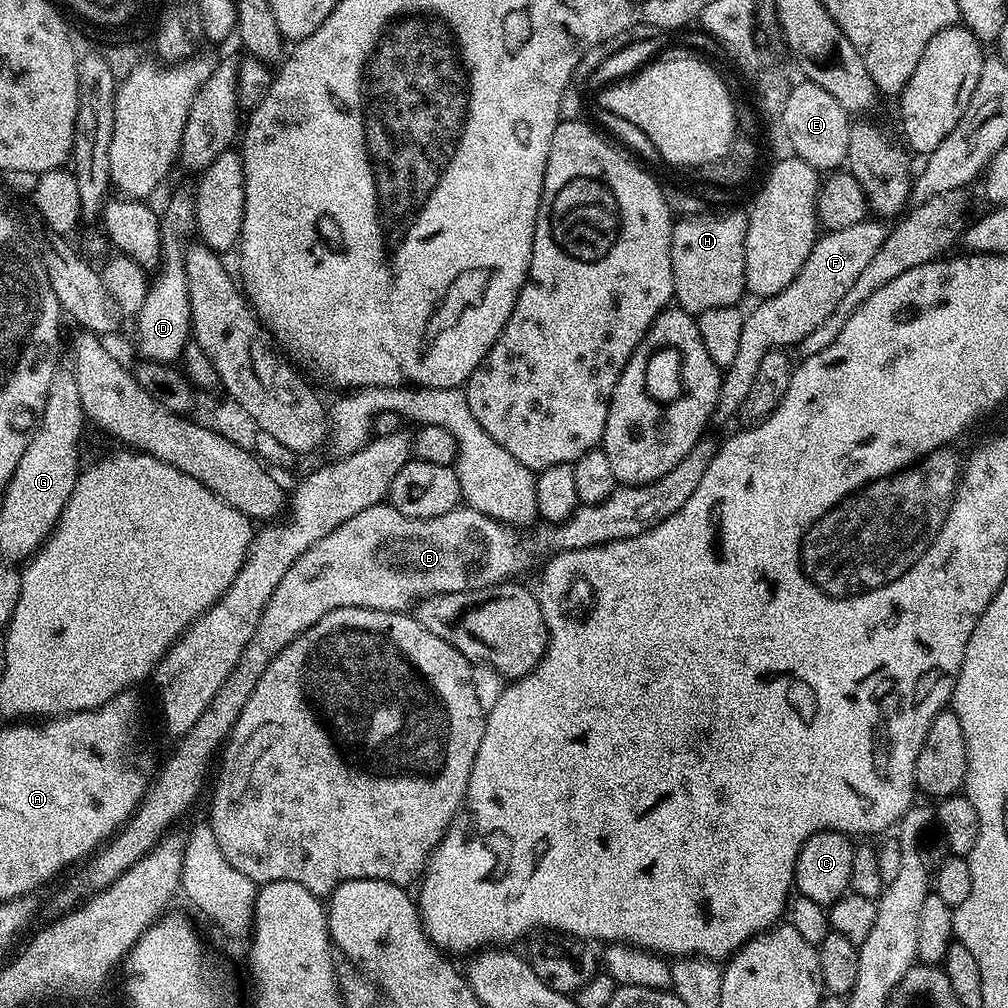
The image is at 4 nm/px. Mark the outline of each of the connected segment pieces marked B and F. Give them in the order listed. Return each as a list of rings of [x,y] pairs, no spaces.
[[[381,502],[362,510],[362,514],[354,514],[354,518],[346,518],[342,526],[338,526],[330,534],[326,534],[326,538],[310,546],[310,550],[297,558],[290,570],[286,570],[282,582],[278,582],[274,594],[270,594],[270,602],[266,602],[266,610],[262,610],[262,618],[258,618],[254,638],[250,638],[246,650],[242,650],[234,670],[226,678],[226,682],[222,682],[218,694],[214,694],[202,718],[198,718],[192,729],[179,739],[177,744],[180,745],[165,762],[160,777],[151,781],[139,808],[132,813],[119,834],[101,847],[92,858],[94,860],[89,859],[83,865],[85,868],[57,894],[56,904],[62,908],[60,910],[77,907],[89,896],[106,890],[115,880],[122,878],[122,874],[126,874],[130,866],[141,860],[163,836],[169,835],[175,829],[172,827],[195,806],[196,799],[204,788],[204,779],[208,776],[212,755],[215,752],[217,755],[218,749],[231,736],[238,714],[242,714],[250,694],[254,694],[254,686],[258,678],[262,678],[266,666],[270,666],[274,657],[286,650],[286,646],[290,646],[296,636],[301,636],[306,629],[314,626],[314,622],[330,614],[330,610],[358,606],[387,612],[408,612],[412,600],[423,601],[425,598],[446,596],[455,592],[483,592],[511,581],[519,577],[516,575],[528,564],[528,552],[520,545],[519,534],[521,533],[515,527],[467,506],[456,507],[448,513],[438,514],[437,517],[407,517],[392,503]]]
[[[866,218],[843,230],[823,233],[786,290],[765,297],[757,303],[760,305],[745,315],[737,357],[721,375],[719,398],[712,411],[711,423],[714,426],[726,423],[747,400],[754,384],[757,385],[761,362],[769,350],[790,348],[790,345],[829,323],[846,290],[853,286],[862,271],[866,270],[867,263],[885,244],[890,228],[884,224],[887,223]]]

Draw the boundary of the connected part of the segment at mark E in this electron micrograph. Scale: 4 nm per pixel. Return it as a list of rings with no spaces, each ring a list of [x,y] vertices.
[[[807,78],[801,81],[801,84],[796,82],[791,85],[784,114],[787,133],[794,142],[795,156],[814,166],[821,174],[839,169],[847,161],[850,150],[850,130],[853,126],[850,114],[838,106],[838,98],[826,94],[822,86]]]

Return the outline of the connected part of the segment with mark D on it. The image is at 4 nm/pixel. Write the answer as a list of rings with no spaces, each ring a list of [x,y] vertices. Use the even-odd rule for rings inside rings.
[[[172,196],[160,218],[160,251],[162,263],[146,294],[146,302],[134,314],[136,320],[136,344],[144,360],[176,362],[184,355],[190,343],[192,319],[190,318],[190,294],[186,290],[186,266],[184,250],[196,222],[196,205],[193,197]],[[157,275],[157,276],[156,276]]]

